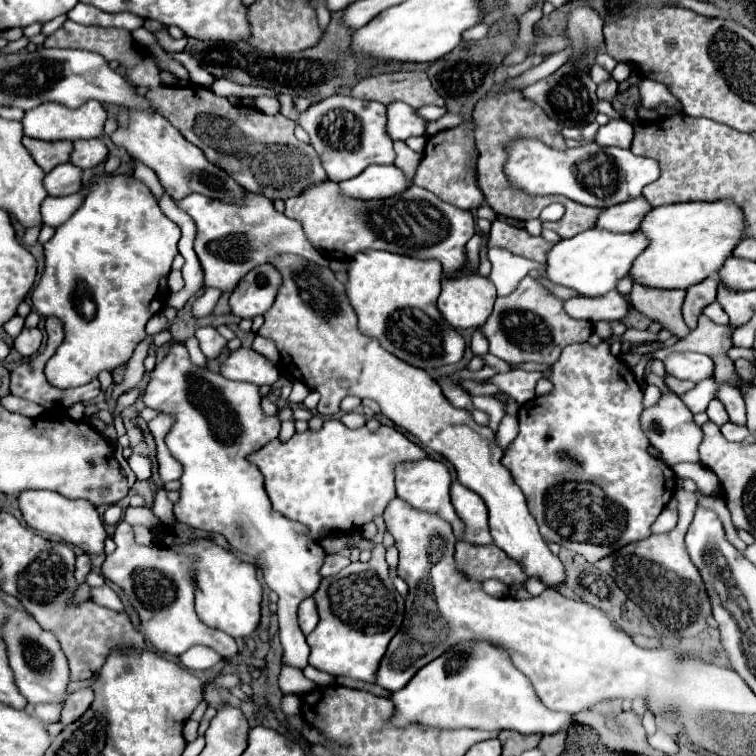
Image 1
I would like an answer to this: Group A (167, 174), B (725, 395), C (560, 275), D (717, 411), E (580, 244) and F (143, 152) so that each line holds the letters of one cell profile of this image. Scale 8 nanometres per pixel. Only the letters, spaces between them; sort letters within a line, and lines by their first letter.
A F
B
C E
D

